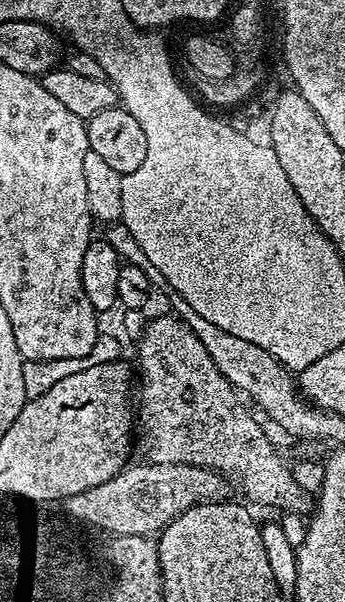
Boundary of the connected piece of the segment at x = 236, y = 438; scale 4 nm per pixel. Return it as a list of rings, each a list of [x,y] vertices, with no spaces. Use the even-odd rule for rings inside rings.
[[[170,316],[171,318],[155,318],[146,323],[143,328],[142,336],[137,339],[139,346],[139,370],[137,366],[137,426],[143,429],[143,435],[138,435],[137,446],[143,449],[146,461],[150,464],[189,464],[190,466],[200,466],[206,470],[213,470],[223,475],[224,479],[231,480],[233,478],[243,489],[243,494],[248,498],[246,501],[260,502],[263,506],[276,506],[277,511],[282,513],[297,513],[307,516],[313,510],[313,494],[306,486],[302,486],[295,479],[294,473],[283,463],[275,446],[271,443],[269,435],[263,431],[263,426],[239,403],[240,395],[235,387],[229,384],[229,380],[225,380],[225,376],[221,376],[221,372],[217,368],[217,364],[213,364],[213,360],[209,360],[209,352],[205,352],[205,344],[201,344],[201,340],[197,340],[197,336],[187,327],[186,322],[178,316]]]

